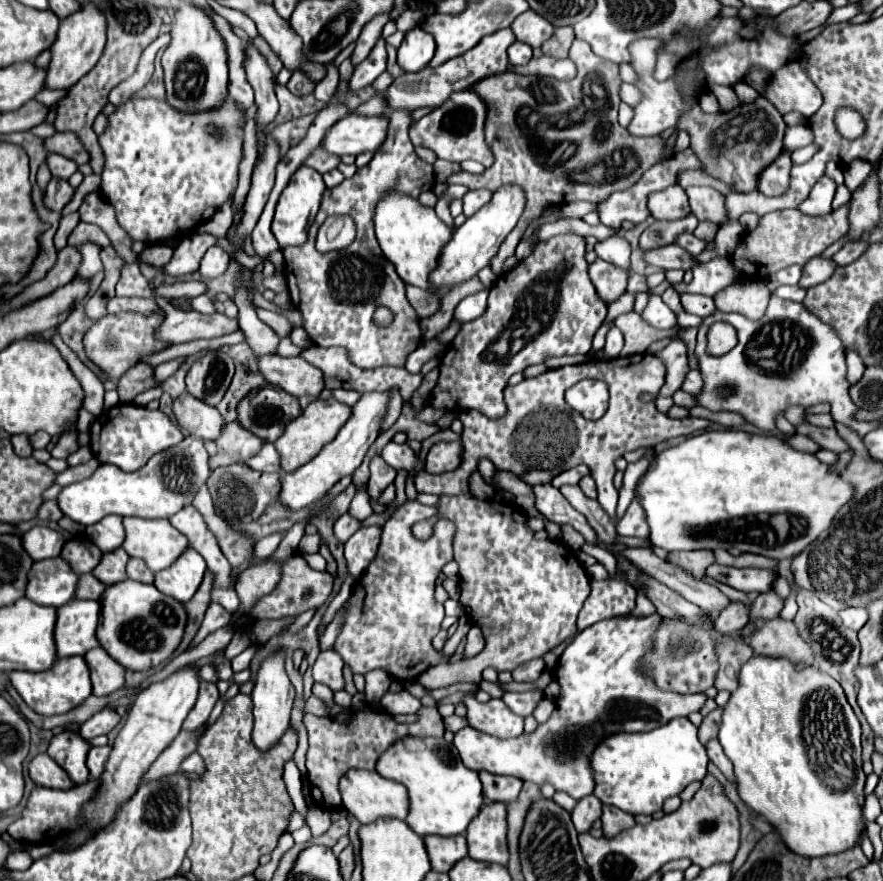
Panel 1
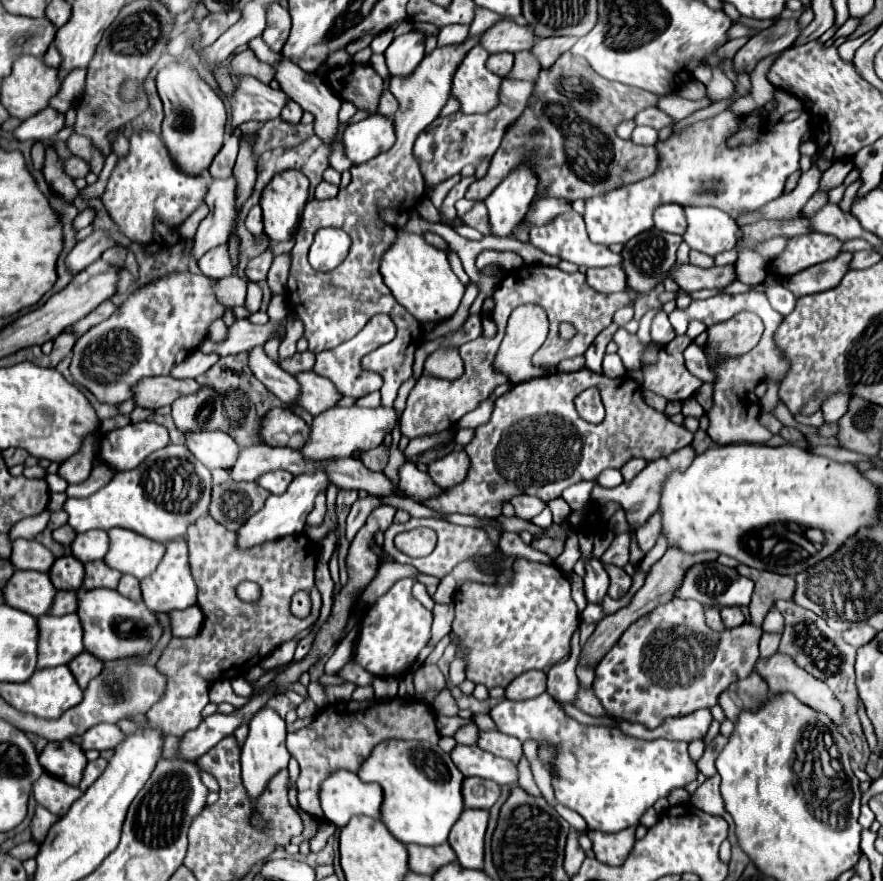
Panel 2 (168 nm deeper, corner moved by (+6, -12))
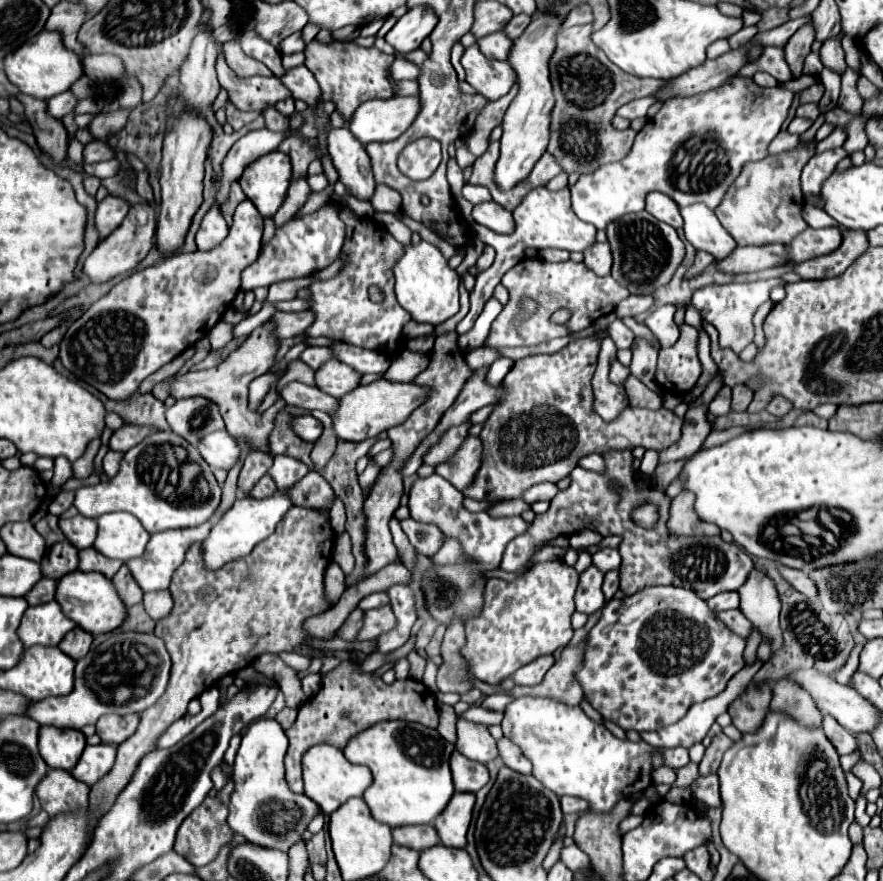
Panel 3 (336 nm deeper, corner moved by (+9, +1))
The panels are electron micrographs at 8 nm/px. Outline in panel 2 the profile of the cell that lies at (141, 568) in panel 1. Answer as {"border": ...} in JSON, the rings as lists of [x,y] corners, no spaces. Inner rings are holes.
{"border":[[[123,574],[123,578],[119,580],[119,588],[117,588],[123,596],[131,598],[131,600],[141,600],[141,588],[139,588],[139,580],[131,574]]]}

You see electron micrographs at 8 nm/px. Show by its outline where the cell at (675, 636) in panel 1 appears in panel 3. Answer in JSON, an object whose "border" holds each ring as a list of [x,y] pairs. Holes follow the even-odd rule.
{"border":[[[644,587],[640,591],[636,591],[634,595],[630,597],[624,597],[624,599],[610,599],[604,609],[602,609],[602,615],[598,619],[598,623],[590,629],[588,633],[588,641],[586,641],[586,649],[584,649],[584,665],[582,669],[576,673],[576,681],[582,685],[582,691],[584,691],[584,697],[588,699],[588,703],[606,719],[606,721],[612,721],[616,723],[618,727],[622,727],[624,731],[638,731],[638,733],[644,733],[644,731],[658,731],[666,725],[672,725],[676,723],[680,717],[686,715],[688,707],[692,703],[698,703],[698,701],[706,701],[710,697],[716,697],[718,693],[722,693],[728,685],[728,681],[744,667],[744,647],[746,647],[746,641],[742,641],[742,637],[738,637],[736,633],[732,633],[720,619],[714,611],[710,611],[710,607],[706,605],[704,599],[700,599],[694,591],[688,591],[688,589],[682,589],[682,587]]]}

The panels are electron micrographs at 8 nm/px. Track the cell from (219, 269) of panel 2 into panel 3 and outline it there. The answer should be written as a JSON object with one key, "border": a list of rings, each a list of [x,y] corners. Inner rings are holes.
{"border":[[[212,207],[204,219],[202,219],[202,225],[196,233],[196,245],[200,251],[208,251],[208,249],[214,249],[220,241],[224,241],[228,235],[228,225],[220,213],[218,207]]]}

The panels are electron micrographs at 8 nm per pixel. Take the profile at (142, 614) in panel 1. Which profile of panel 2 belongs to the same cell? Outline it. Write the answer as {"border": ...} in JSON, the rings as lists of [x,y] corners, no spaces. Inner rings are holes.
{"border":[[[109,588],[79,590],[77,614],[83,622],[85,650],[103,662],[121,660],[129,656],[145,658],[163,634],[163,628],[153,610],[149,610],[143,602],[125,598],[117,590],[109,590]]]}

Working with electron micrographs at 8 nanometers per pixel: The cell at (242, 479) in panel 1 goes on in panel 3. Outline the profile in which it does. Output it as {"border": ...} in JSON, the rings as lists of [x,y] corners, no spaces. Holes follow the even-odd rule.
{"border":[[[264,475],[260,481],[258,481],[258,485],[252,489],[252,497],[256,497],[256,499],[266,499],[266,497],[272,497],[274,493],[276,493],[276,483],[274,483],[274,479],[270,477],[270,475]]]}

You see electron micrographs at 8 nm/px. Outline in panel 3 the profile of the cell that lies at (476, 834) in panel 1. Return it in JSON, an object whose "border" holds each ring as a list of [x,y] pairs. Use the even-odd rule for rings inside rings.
{"border":[[[454,793],[446,809],[436,817],[434,827],[440,843],[446,847],[464,847],[466,831],[470,827],[474,807],[474,793]]]}

